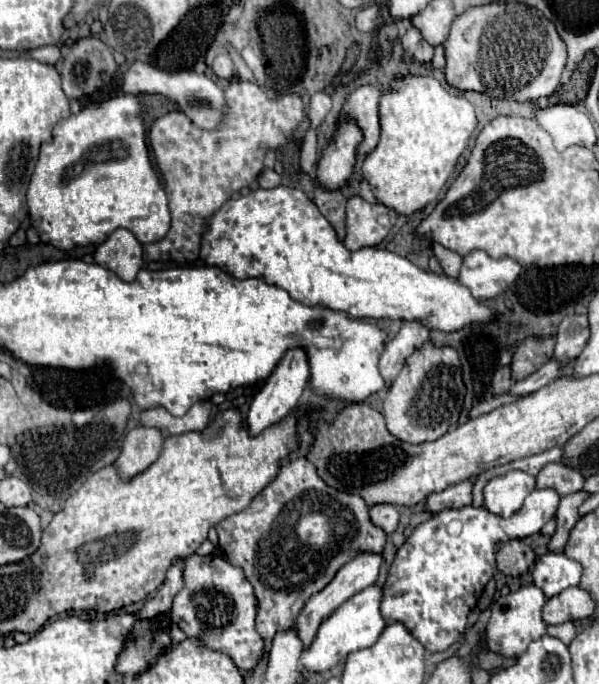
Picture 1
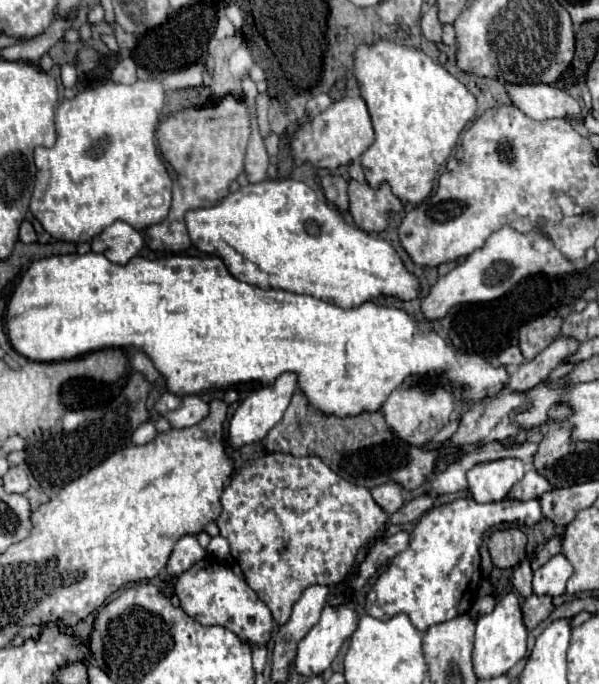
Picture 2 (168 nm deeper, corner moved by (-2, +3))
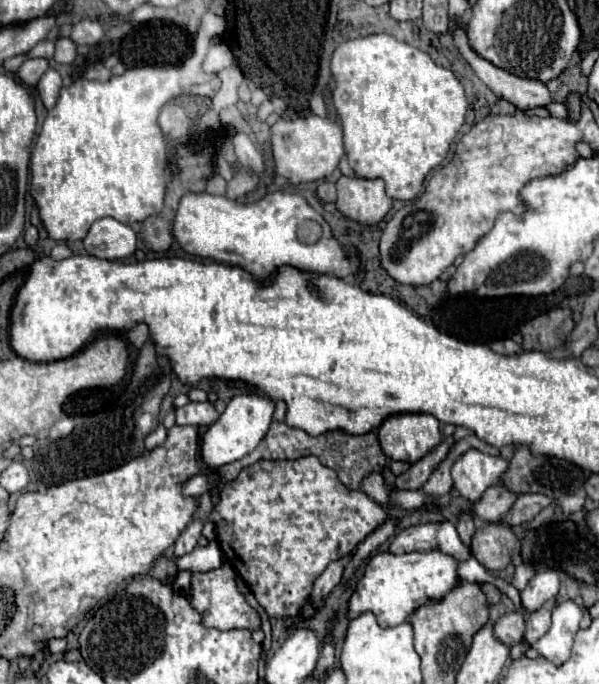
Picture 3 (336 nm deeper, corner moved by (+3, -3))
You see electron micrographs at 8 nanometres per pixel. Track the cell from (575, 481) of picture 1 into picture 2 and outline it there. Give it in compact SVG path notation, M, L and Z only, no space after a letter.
M531 468L525 472L523 480L519 480L519 484L515 484L515 488L511 488L511 492L507 494L507 500L533 500L549 490L553 490L553 486Z

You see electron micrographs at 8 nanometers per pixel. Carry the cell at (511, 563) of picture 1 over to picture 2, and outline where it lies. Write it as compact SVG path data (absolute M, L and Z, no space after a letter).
M503 528L489 536L487 548L497 568L513 568L523 560L525 544L527 538L519 528Z

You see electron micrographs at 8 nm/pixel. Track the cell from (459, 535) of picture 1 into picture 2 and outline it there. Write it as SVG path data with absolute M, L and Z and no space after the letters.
M459 498L455 502L431 508L411 532L409 548L389 562L389 566L367 592L367 614L377 620L389 620L395 614L407 614L415 628L425 632L433 624L447 622L457 614L469 612L477 600L475 596L481 580L479 544L485 532L501 522L531 526L539 520L541 506L537 500L479 504L471 498Z

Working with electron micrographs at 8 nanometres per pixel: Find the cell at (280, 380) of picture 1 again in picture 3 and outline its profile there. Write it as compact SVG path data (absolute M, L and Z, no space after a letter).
M260 394L232 398L220 416L220 422L216 420L202 438L202 460L212 468L220 468L224 464L230 464L250 454L260 444L260 440L268 434L274 408L276 408L274 400Z

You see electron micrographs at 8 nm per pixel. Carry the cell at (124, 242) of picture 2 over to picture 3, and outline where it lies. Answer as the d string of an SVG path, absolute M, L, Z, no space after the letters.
M100 218L92 224L88 236L84 238L84 248L88 254L98 258L122 260L134 254L136 234L130 226L114 218Z

